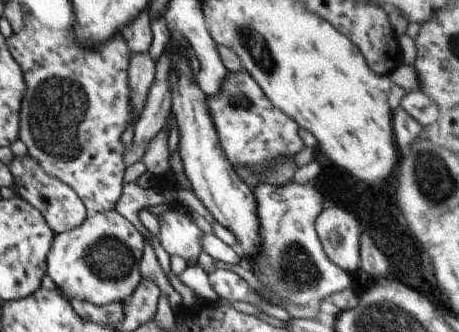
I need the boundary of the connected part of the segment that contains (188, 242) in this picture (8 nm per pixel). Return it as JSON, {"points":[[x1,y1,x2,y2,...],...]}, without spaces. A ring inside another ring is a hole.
{"points":[[175,202,175,204,169,205,169,210,160,216,155,216,157,221,159,221,159,234,157,238,161,243,161,247,169,254,171,257,181,257,191,263,192,261,197,261,199,255,202,253,201,245,201,230,199,230,191,220,190,217,184,217,184,205]]}

